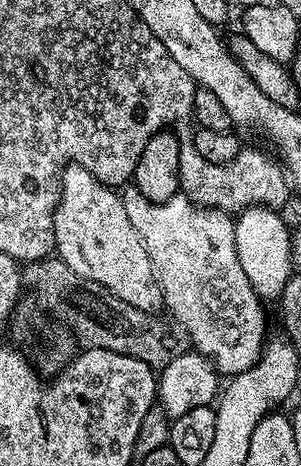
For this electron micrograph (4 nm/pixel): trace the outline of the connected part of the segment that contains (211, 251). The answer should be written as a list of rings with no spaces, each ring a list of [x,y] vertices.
[[[135,186],[125,187],[124,190],[122,199],[126,218],[130,218],[130,226],[138,230],[146,246],[154,278],[160,287],[163,307],[165,309],[168,307],[167,315],[184,327],[185,334],[192,339],[191,347],[210,360],[217,373],[231,378],[237,376],[239,372],[253,368],[264,350],[266,343],[264,331],[267,330],[268,324],[264,321],[265,305],[262,303],[262,298],[256,293],[254,286],[250,286],[246,270],[242,270],[242,262],[238,262],[238,250],[234,246],[236,226],[233,217],[217,208],[202,208],[183,194],[159,204],[142,198],[142,194]]]

